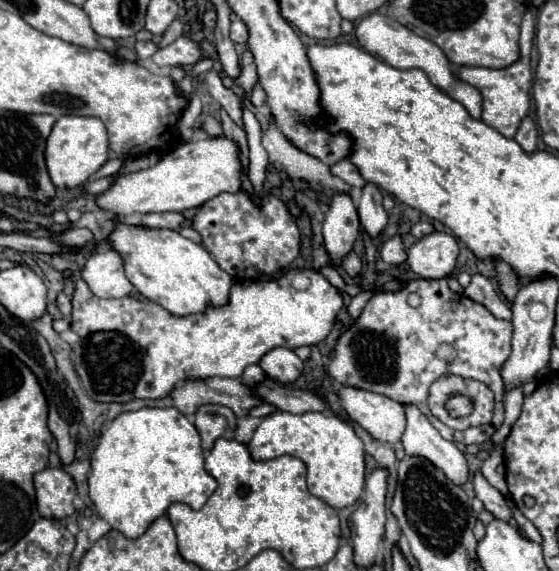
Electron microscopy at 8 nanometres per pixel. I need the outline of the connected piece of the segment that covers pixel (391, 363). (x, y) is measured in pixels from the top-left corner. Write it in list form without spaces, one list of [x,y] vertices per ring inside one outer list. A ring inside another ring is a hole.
[[[418,278],[418,280],[410,280],[408,286],[400,292],[374,294],[368,300],[368,304],[364,306],[360,318],[356,318],[352,322],[352,326],[346,332],[342,332],[342,336],[338,338],[334,350],[330,352],[330,356],[326,360],[326,370],[334,380],[338,380],[344,386],[384,394],[396,402],[402,402],[402,404],[414,404],[416,408],[420,408],[422,414],[426,414],[426,418],[442,434],[444,440],[462,442],[462,444],[470,446],[470,444],[486,442],[488,428],[490,428],[490,436],[492,436],[498,430],[498,426],[502,424],[502,418],[504,418],[502,398],[504,398],[506,388],[504,388],[504,380],[500,376],[500,368],[508,360],[510,352],[512,352],[512,324],[510,322],[494,318],[492,312],[488,312],[488,308],[484,308],[482,304],[476,304],[474,300],[468,300],[468,296],[460,296],[460,294],[452,292],[448,288],[446,280],[422,280],[422,278]],[[412,292],[416,292],[420,297],[411,298],[408,294],[412,294]],[[442,374],[458,374],[462,378],[474,378],[474,380],[480,380],[492,388],[492,392],[496,394],[498,406],[496,406],[494,420],[490,422],[490,426],[476,426],[476,428],[456,432],[430,414],[428,404],[426,404],[428,388]]]

